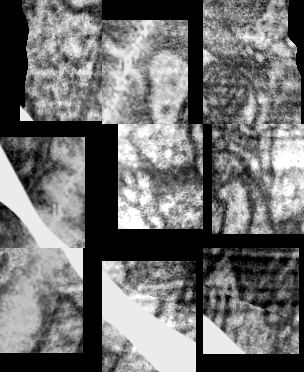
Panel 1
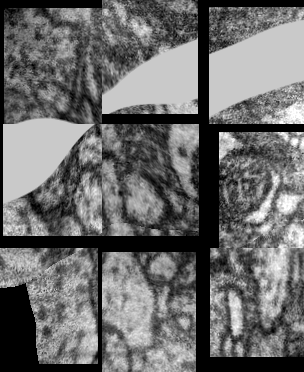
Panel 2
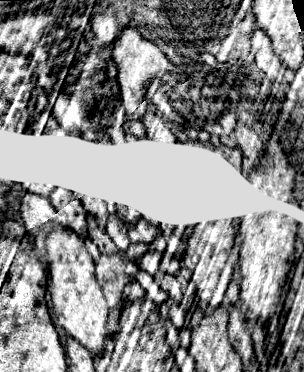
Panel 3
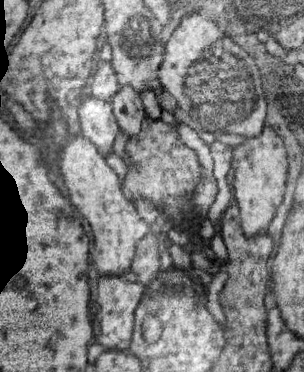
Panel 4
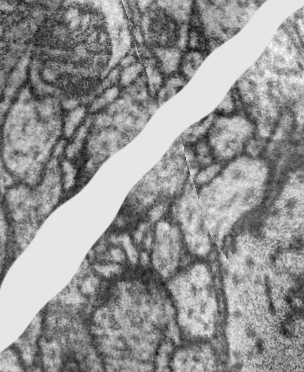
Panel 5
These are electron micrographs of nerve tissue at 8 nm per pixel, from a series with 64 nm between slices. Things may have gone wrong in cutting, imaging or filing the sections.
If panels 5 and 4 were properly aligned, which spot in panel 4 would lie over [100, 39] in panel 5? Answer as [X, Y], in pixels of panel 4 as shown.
[192, 71]

